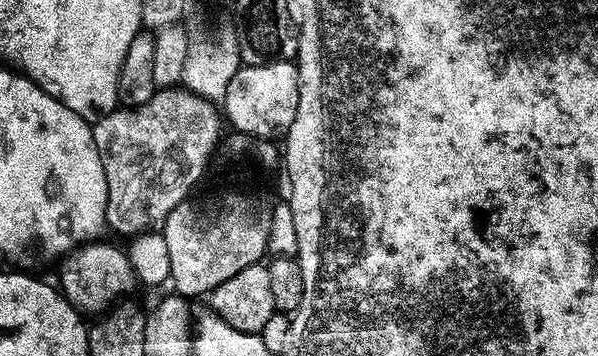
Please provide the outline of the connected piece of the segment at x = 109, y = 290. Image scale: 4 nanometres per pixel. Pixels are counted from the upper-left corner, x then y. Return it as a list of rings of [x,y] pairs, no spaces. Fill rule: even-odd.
[[[87,242],[67,252],[61,257],[62,269],[58,272],[57,283],[60,291],[79,313],[98,312],[109,309],[115,302],[121,301],[125,292],[130,292],[136,285],[134,268],[130,257],[114,244],[103,242]],[[62,283],[62,284],[61,284]],[[102,308],[102,309],[101,309]]]

